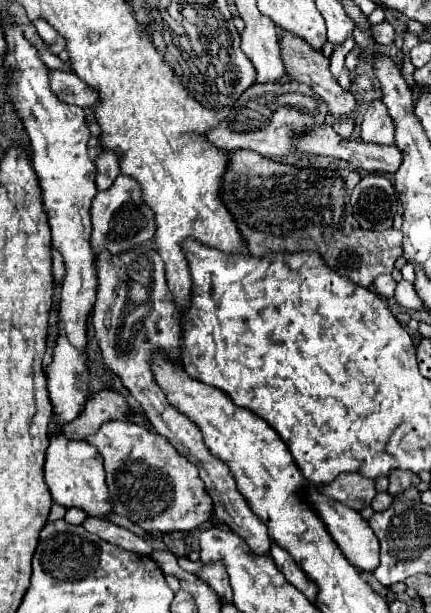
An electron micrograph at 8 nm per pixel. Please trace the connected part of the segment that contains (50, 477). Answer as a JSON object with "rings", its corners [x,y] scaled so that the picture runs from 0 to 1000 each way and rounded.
{"rings":[[[123,706],[114,713],[114,732],[104,742],[104,788],[123,808],[123,817],[155,830],[183,827],[206,843],[248,843],[258,837],[258,817],[248,811],[248,788],[239,775],[239,749],[216,726],[193,716],[155,716],[142,706]]]}

